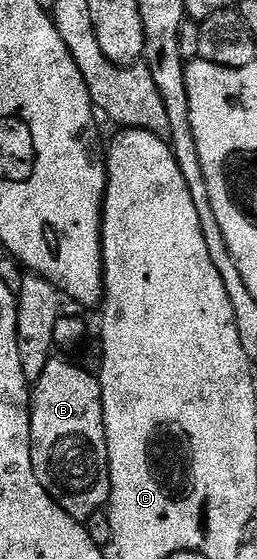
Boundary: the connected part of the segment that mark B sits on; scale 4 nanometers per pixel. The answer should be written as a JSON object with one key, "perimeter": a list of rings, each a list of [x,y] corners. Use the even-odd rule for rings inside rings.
{"perimeter":[[[53,358],[49,360],[42,378],[34,381],[30,392],[32,421],[30,422],[30,450],[32,465],[38,482],[75,520],[85,522],[96,511],[103,509],[110,494],[110,474],[108,473],[108,435],[104,429],[104,403],[102,386],[95,375],[84,368],[71,364],[71,359]]]}

